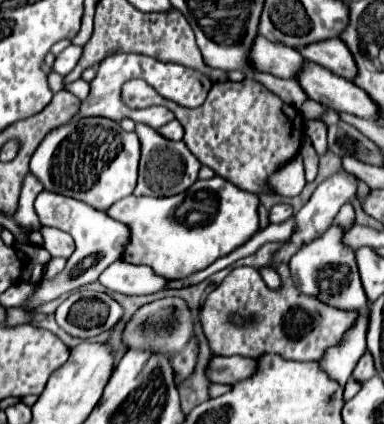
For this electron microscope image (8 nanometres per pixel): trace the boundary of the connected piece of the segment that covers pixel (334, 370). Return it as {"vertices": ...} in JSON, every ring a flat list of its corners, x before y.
{"vertices":[[361,314,351,330,347,330,343,342,335,348,327,350,327,356,319,362,319,366,339,384,347,384,351,378,351,372,363,352,367,352,365,344,365,334,367,334,367,314]]}

